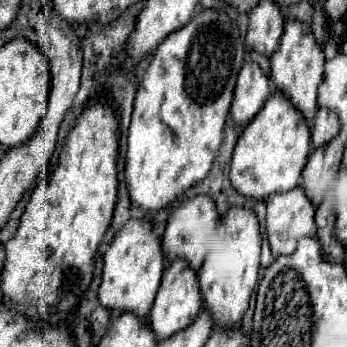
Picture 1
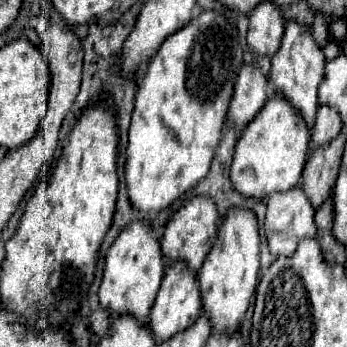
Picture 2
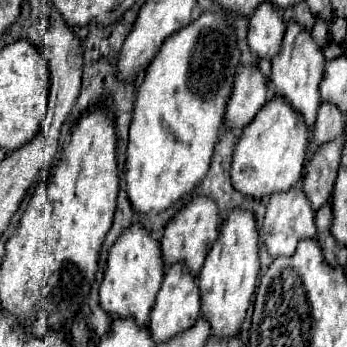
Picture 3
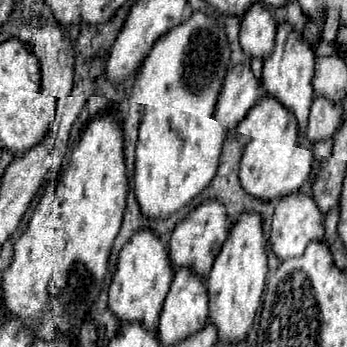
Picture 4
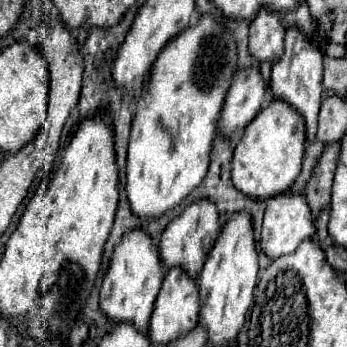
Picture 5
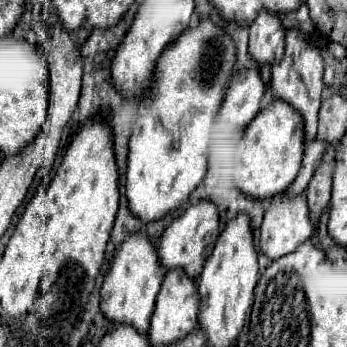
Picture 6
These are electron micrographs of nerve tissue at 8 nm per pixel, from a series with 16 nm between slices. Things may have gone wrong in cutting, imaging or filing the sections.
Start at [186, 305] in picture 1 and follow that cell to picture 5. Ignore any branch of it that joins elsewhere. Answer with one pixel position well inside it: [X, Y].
[176, 311]

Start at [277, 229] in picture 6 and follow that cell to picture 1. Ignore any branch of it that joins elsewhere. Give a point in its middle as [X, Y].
[290, 216]

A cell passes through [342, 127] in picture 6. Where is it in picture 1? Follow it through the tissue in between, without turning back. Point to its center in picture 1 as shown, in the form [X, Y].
[326, 129]

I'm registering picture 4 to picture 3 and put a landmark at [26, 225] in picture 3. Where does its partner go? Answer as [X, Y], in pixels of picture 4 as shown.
[35, 227]

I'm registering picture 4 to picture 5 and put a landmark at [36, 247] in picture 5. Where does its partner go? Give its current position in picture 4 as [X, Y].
[45, 249]

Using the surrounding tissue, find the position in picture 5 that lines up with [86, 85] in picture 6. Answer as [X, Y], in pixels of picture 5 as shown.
[86, 85]

